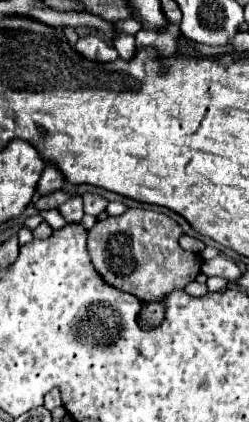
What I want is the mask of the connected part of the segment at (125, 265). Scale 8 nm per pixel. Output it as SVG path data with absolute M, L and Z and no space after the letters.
M127 209L123 215L101 219L89 229L87 251L97 273L101 273L111 287L131 293L145 303L159 303L171 291L185 289L185 285L199 275L203 265L197 253L179 247L177 241L181 233L179 225L163 213Z

